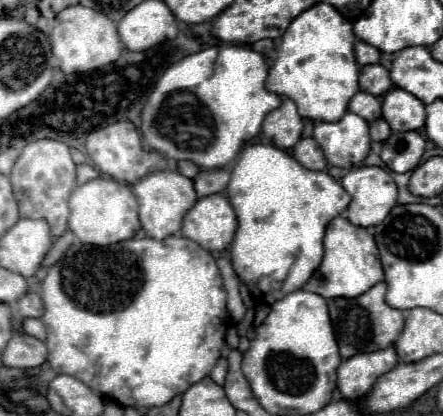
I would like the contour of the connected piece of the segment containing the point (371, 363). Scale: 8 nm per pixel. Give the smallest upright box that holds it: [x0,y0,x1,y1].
[337,347,397,399]

